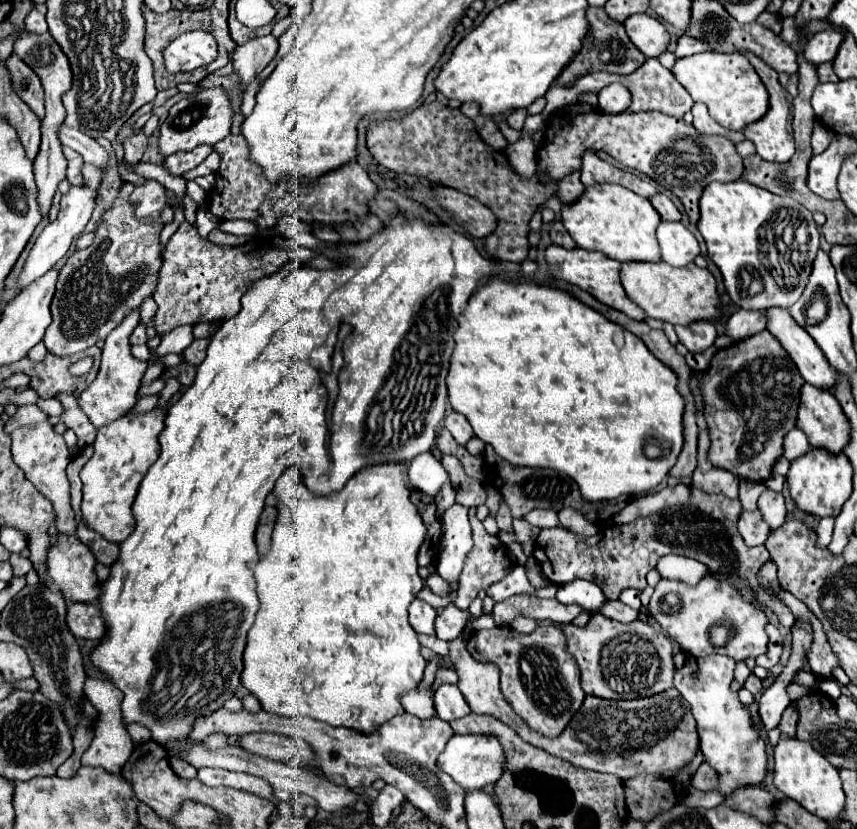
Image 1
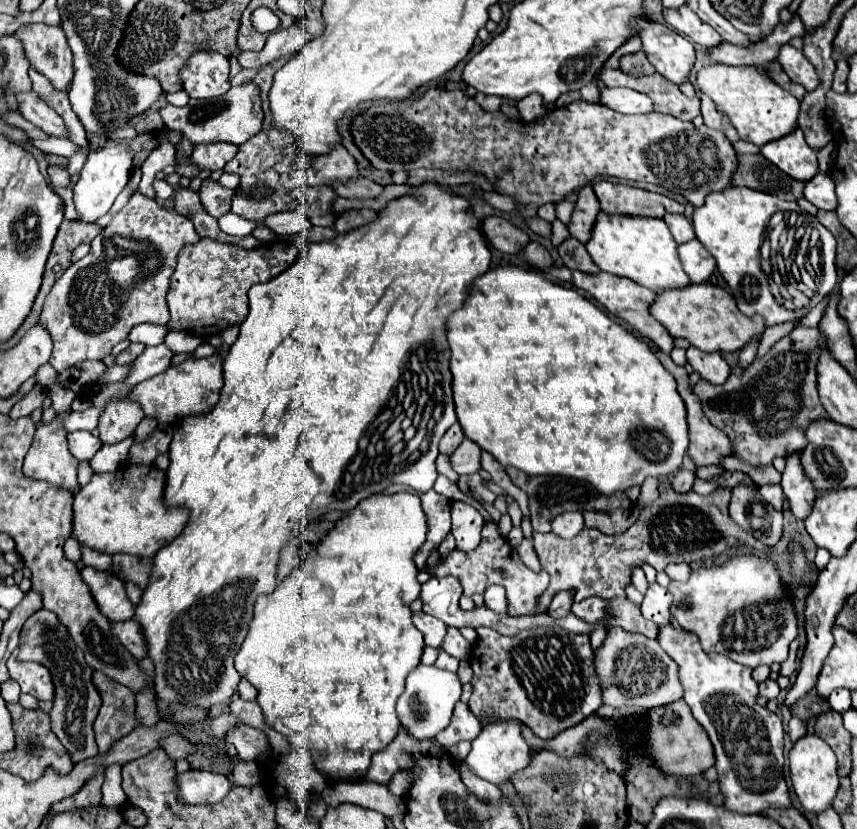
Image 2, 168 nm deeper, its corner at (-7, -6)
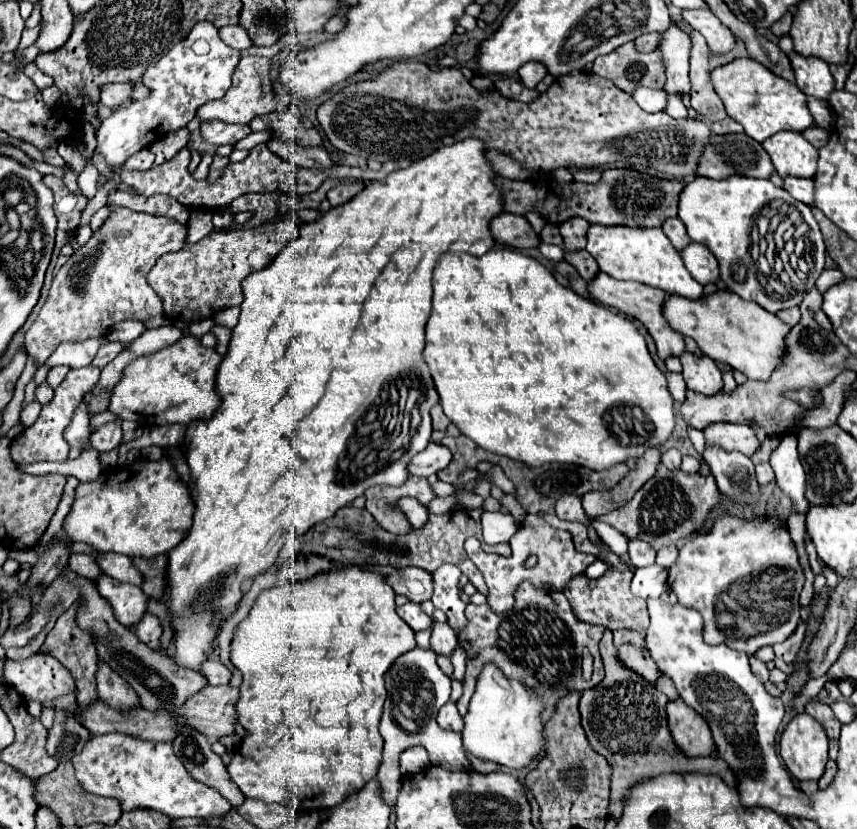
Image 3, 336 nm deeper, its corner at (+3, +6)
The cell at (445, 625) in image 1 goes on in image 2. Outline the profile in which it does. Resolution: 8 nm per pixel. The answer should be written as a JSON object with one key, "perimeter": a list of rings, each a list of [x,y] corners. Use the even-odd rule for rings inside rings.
{"perimeter":[[[448,627],[446,629],[446,637],[440,645],[440,649],[444,649],[448,655],[456,657],[456,659],[468,659],[470,657],[470,643],[460,635],[460,631],[456,627]]]}

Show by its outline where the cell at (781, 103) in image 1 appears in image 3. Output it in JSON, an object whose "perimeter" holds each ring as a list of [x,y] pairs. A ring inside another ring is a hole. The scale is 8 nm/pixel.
{"perimeter":[[[776,133],[774,137],[768,137],[762,147],[766,149],[766,153],[770,155],[774,167],[776,167],[776,173],[786,179],[788,175],[794,175],[794,177],[814,177],[816,173],[816,163],[818,163],[818,149],[812,147],[804,137],[802,133]]]}

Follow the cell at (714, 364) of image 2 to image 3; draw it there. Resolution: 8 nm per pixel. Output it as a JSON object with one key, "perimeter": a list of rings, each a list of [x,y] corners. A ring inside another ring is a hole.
{"perimeter":[[[684,351],[680,361],[682,361],[682,375],[688,389],[704,395],[714,395],[722,389],[722,373],[714,359]]]}

